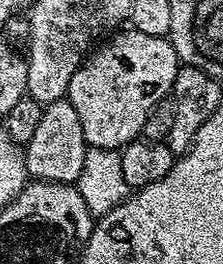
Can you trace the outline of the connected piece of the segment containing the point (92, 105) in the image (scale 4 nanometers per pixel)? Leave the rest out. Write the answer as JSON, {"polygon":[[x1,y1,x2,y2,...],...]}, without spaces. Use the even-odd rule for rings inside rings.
{"polygon":[[130,27,108,36,69,79,66,100,73,103,73,111,81,118,81,131,85,131,88,146,122,150,136,140,142,134,145,119,149,119,149,111,170,94,180,67,167,37,141,35,141,31]]}

